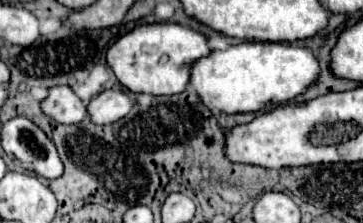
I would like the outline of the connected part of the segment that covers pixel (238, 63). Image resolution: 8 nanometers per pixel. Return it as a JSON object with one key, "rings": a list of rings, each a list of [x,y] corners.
{"rings":[[[241,42],[195,60],[189,84],[211,112],[257,112],[267,104],[285,104],[303,94],[319,76],[319,62],[311,50],[279,42]]]}

